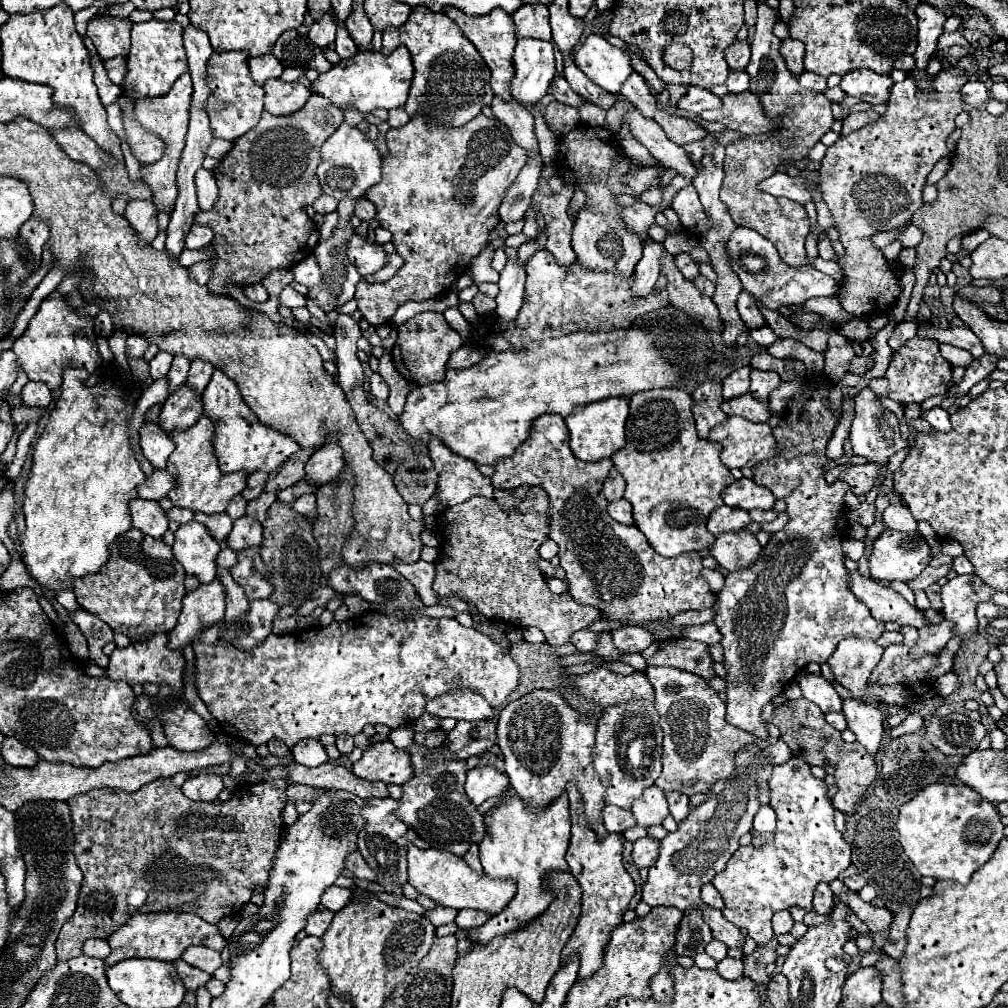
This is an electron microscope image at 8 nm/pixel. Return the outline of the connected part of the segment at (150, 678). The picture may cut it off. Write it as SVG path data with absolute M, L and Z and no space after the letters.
M157 633L149 635L145 641L133 641L125 649L115 649L107 667L107 677L113 681L125 683L167 683L171 689L179 691L183 687L183 669L185 657L181 651L171 651L167 647L167 635Z

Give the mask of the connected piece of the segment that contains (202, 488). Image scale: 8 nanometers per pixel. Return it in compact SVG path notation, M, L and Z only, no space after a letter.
M201 415L199 421L187 429L177 429L171 439L175 441L175 451L171 453L167 461L167 471L177 479L177 487L169 491L169 499L175 507L185 507L191 511L203 511L203 513L223 513L229 505L229 501L239 495L245 489L247 473L221 473L215 451L213 451L213 435L215 435L215 423Z

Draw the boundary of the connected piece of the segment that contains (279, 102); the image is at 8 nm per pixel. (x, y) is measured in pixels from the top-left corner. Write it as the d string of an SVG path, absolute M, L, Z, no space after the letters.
M281 79L265 81L263 89L265 89L265 109L271 115L295 113L311 97L311 91L303 83L285 83Z

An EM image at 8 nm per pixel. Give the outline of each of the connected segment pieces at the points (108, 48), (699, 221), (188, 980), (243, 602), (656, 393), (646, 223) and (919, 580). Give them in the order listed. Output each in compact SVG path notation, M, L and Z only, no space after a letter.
M97 15L87 25L87 37L95 43L101 59L113 59L117 55L127 57L131 27L133 23L129 19Z
M687 185L685 189L681 189L677 193L677 197L673 199L671 207L675 209L675 213L681 219L681 225L689 233L703 237L709 231L709 219L707 219L703 207L701 207L701 201L699 201L693 185Z
M183 959L173 961L173 967L177 969L177 975L181 977L183 985L185 985L187 989L193 989L193 991L195 991L197 987L205 985L205 983L211 979L211 975L209 975L209 973L203 973L201 969L195 969L195 967L187 965Z
M217 569L217 579L225 585L225 593L227 593L227 611L225 611L225 619L227 621L237 621L241 617L245 617L247 609L249 609L249 601L243 593L243 589L231 579L229 569Z
M651 389L637 393L629 399L627 419L627 445L611 455L613 465L625 477L627 489L624 498L633 507L633 523L647 537L647 543L663 557L675 557L689 551L701 551L713 545L715 537L707 531L705 523L713 509L723 505L721 493L735 481L731 471L721 463L721 445L697 437L695 421L691 415L693 397L683 389Z
M643 201L629 205L623 209L623 219L627 227L631 227L639 235L647 235L649 227L655 223L655 213L660 212L661 207L651 207Z
M927 565L925 569L923 569L923 573L919 575L919 577L915 577L911 583L907 583L913 591L917 591L917 589L927 589L929 585L933 585L937 579L941 579L941 577L945 577L947 573L951 571L951 565L941 565L941 567L931 567L931 565Z

